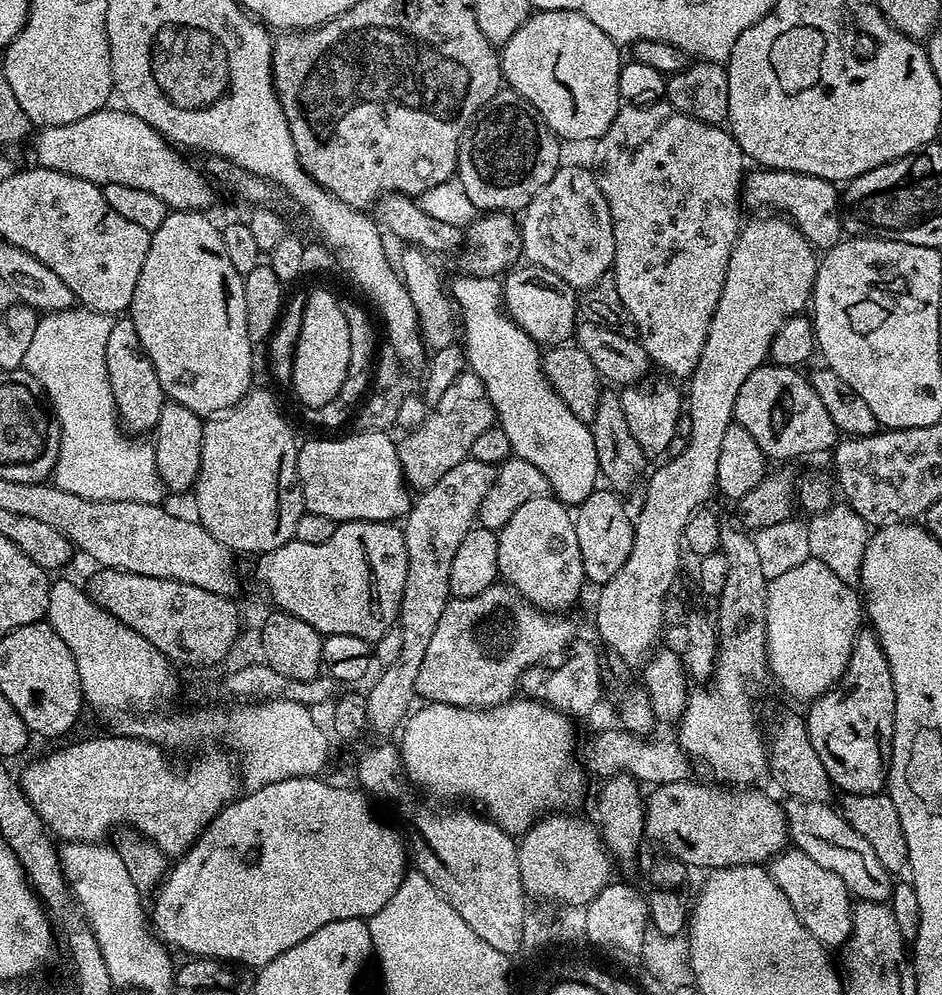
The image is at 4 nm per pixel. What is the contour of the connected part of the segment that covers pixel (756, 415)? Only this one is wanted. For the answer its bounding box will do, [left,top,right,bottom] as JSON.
[734,362,838,461]

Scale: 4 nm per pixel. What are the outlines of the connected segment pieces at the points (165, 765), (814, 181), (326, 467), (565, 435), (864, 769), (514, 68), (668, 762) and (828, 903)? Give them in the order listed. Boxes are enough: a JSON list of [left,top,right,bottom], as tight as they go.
[[19,735,240,858],[742,171,842,250],[296,431,414,522],[450,274,601,506],[806,630,894,794],[500,11,622,142],[586,726,694,786],[770,850,854,950]]

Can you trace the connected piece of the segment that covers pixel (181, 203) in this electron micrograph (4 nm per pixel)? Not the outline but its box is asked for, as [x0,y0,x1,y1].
[35,106,213,212]

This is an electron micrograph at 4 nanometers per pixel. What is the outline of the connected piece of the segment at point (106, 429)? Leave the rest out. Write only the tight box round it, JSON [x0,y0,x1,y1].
[23,306,166,504]

